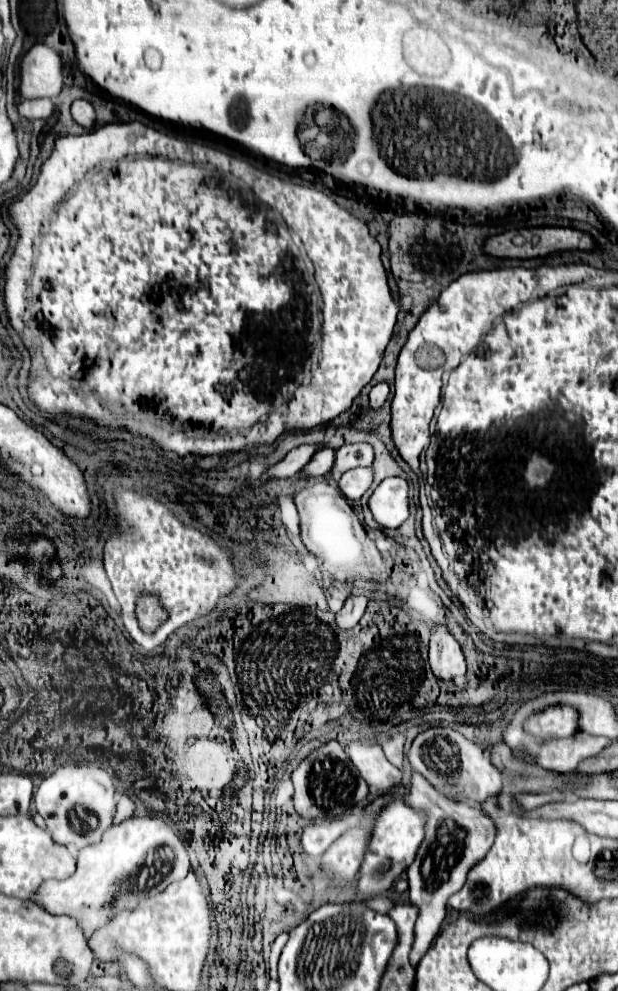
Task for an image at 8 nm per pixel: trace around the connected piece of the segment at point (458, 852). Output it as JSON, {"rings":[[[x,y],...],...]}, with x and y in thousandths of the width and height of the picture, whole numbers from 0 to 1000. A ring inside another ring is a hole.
{"rings":[[[672,780],[665,786],[665,800],[659,810],[691,822],[688,847],[678,853],[668,873],[659,877],[662,909],[678,919],[672,931],[672,948],[662,964],[662,972],[675,976],[675,972],[694,960],[701,948],[714,939],[714,931],[723,923],[723,907],[749,895],[756,879],[762,879],[762,875],[769,875],[769,871],[782,867],[782,863],[801,849],[801,830],[794,830],[794,826],[788,826],[788,822],[782,822],[775,814],[723,806],[707,796],[701,796],[678,780]]]}

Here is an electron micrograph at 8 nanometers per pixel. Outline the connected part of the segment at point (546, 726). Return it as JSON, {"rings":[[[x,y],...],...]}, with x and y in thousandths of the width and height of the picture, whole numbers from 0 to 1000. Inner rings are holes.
{"rings":[[[921,711],[888,713],[872,721],[856,724],[850,736],[869,746],[882,746],[888,742],[924,744],[934,738],[934,717]]]}

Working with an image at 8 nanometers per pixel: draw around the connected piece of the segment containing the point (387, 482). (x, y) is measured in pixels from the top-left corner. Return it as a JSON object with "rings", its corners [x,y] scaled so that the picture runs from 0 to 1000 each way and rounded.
{"rings":[[[652,481],[620,483],[597,502],[604,524],[623,534],[642,534],[662,522],[662,489]]]}

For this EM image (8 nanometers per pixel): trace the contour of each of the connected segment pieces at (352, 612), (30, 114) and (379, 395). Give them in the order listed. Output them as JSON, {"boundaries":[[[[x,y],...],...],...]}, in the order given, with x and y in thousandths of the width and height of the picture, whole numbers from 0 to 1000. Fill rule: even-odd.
{"boundaries":[[[[571,598],[558,606],[555,615],[542,621],[542,627],[545,627],[545,631],[552,635],[568,635],[568,633],[574,633],[584,627],[591,615],[594,615],[594,602],[587,602],[584,598]]],[[[40,100],[40,102],[31,102],[28,112],[47,122],[79,120],[86,114],[86,102],[83,100]]],[[[613,386],[613,388],[607,388],[600,395],[604,395],[604,399],[597,401],[597,411],[600,411],[600,413],[613,413],[613,411],[626,405],[629,388],[626,388],[626,386]]]]}

